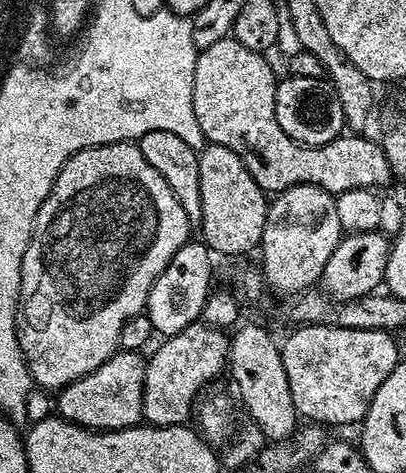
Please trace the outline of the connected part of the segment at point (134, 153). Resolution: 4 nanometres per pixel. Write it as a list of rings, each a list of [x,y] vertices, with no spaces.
[[[136,141],[92,146],[86,150],[75,152],[69,157],[67,164],[63,164],[59,176],[54,180],[47,200],[43,200],[43,204],[35,216],[33,239],[29,241],[29,247],[23,256],[23,268],[21,269],[21,295],[17,301],[17,339],[25,363],[29,365],[29,374],[40,389],[42,386],[45,390],[60,392],[75,380],[95,372],[95,368],[99,368],[99,364],[103,364],[110,356],[117,353],[119,332],[123,332],[123,324],[127,324],[127,320],[131,320],[136,314],[144,311],[155,280],[159,280],[163,268],[167,268],[167,264],[171,264],[171,256],[175,256],[175,252],[179,252],[179,248],[183,248],[186,242],[190,241],[189,229],[191,229],[189,217],[187,212],[183,212],[179,200],[175,200],[175,192],[171,192],[167,180],[163,180],[163,176],[159,176],[159,172],[155,172],[155,168],[151,168],[151,164],[147,164],[147,159],[143,157],[141,147]]]

